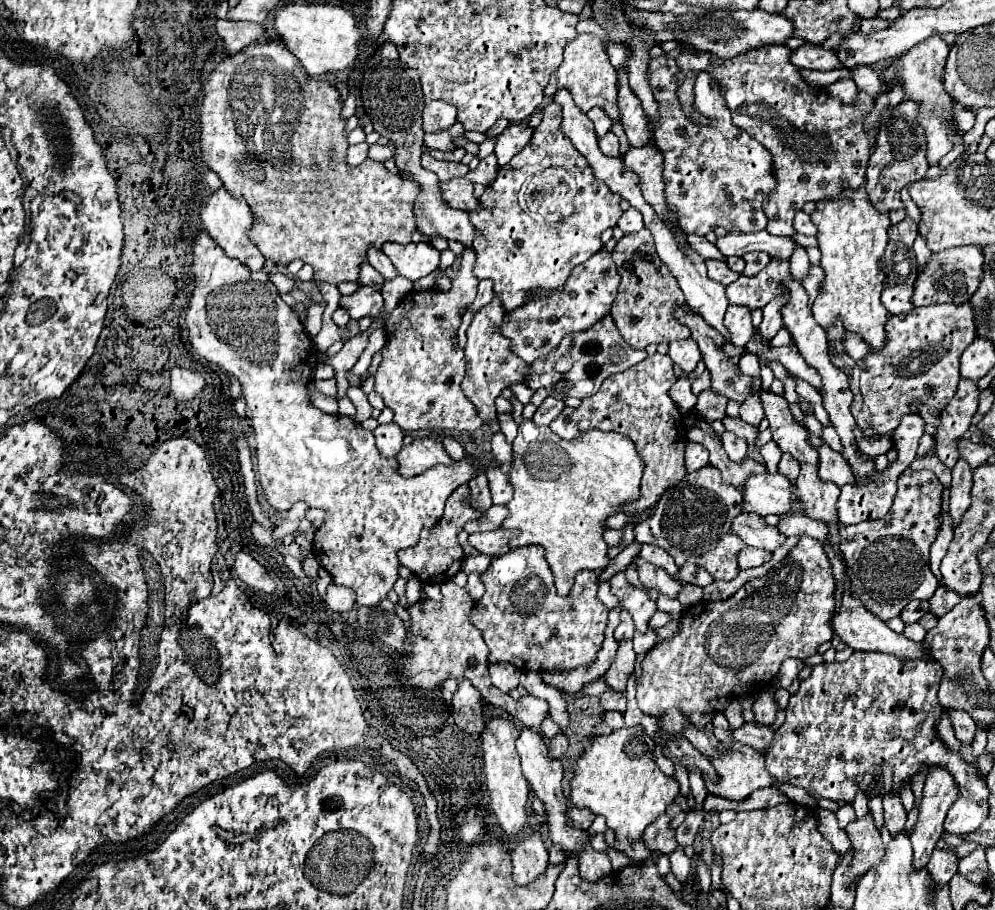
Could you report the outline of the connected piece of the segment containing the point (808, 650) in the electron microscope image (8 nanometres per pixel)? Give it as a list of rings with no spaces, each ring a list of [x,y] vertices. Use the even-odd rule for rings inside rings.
[[[807,536],[807,538],[801,538],[799,544],[797,544],[775,568],[771,568],[771,570],[767,572],[765,578],[757,578],[757,580],[751,580],[751,582],[743,584],[743,586],[741,586],[731,598],[727,598],[727,600],[695,604],[695,606],[691,606],[691,608],[685,612],[685,616],[681,618],[681,628],[679,628],[679,632],[677,632],[671,640],[663,642],[663,644],[659,644],[659,646],[655,646],[655,648],[651,648],[651,650],[647,652],[647,656],[645,656],[645,660],[641,662],[643,676],[641,676],[641,682],[637,684],[637,704],[639,704],[639,708],[641,708],[645,714],[653,714],[653,716],[665,714],[665,710],[669,710],[669,708],[677,708],[677,710],[681,710],[683,714],[687,714],[687,716],[691,718],[691,722],[693,722],[693,726],[697,726],[697,730],[705,730],[705,726],[713,720],[713,714],[717,712],[717,708],[713,706],[713,702],[715,702],[717,698],[735,698],[735,696],[757,696],[757,694],[761,694],[763,690],[769,688],[769,682],[773,682],[773,678],[777,676],[777,672],[779,672],[779,668],[781,668],[781,664],[783,664],[785,658],[789,658],[789,656],[809,658],[809,656],[813,656],[813,654],[817,652],[817,648],[819,648],[823,642],[831,640],[833,630],[831,630],[831,626],[829,626],[829,618],[833,616],[833,606],[835,606],[833,592],[835,592],[835,580],[833,580],[833,574],[831,574],[831,562],[829,562],[827,554],[823,552],[823,546],[821,546],[817,540],[809,538],[809,536]],[[725,644],[731,644],[731,646],[733,646],[733,660],[725,660]]]

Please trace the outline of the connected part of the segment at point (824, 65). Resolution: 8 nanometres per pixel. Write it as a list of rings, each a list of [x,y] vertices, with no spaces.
[[[803,44],[797,48],[797,52],[793,50],[791,62],[799,68],[811,68],[811,70],[839,70],[841,60],[837,58],[837,52],[833,50],[825,50],[821,46],[813,46],[813,44]]]

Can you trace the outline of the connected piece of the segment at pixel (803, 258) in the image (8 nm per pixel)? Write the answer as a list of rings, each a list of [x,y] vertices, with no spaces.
[[[803,248],[795,250],[793,258],[791,258],[791,274],[797,282],[803,282],[803,278],[809,276],[809,268],[811,268],[811,262],[807,258],[807,252]]]

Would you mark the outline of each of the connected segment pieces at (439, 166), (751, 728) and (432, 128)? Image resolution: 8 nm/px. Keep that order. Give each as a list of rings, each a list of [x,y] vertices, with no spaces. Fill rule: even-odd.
[[[427,152],[421,156],[421,164],[427,170],[433,170],[439,180],[449,180],[449,178],[461,178],[469,172],[469,166],[461,164],[461,162],[443,162],[443,160],[435,160],[433,156],[429,156]]]
[[[747,722],[743,728],[737,728],[733,732],[733,738],[741,744],[749,744],[755,750],[767,750],[769,744],[773,744],[775,738],[775,728],[773,726],[757,726],[755,722]]]
[[[427,100],[423,110],[423,130],[425,132],[445,132],[457,122],[457,108],[447,102]]]

